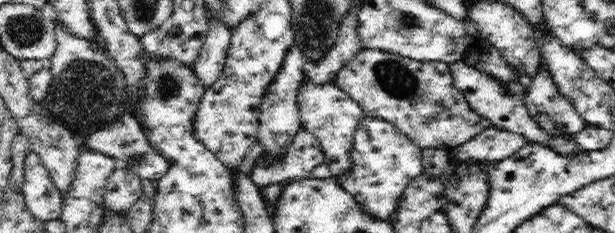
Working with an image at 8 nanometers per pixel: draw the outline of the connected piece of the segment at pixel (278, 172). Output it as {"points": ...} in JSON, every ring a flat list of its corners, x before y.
{"points":[[301,128,280,156,279,162,273,161,271,166,262,166,259,157,248,178,257,186,274,185,284,180,305,179,315,167,323,165,325,159,319,139,307,129]]}

